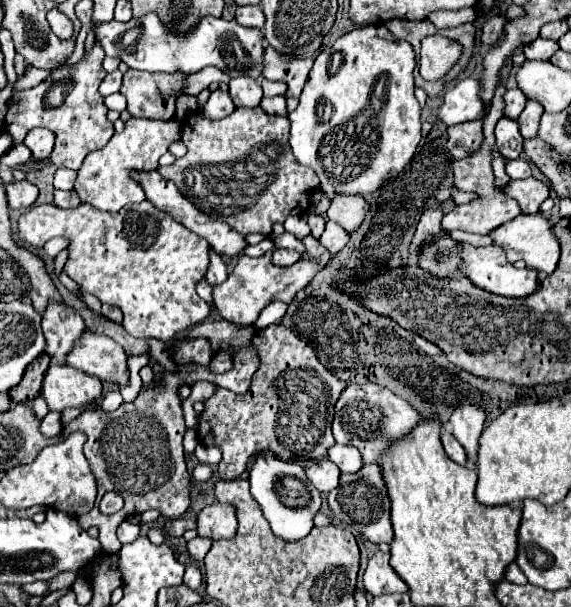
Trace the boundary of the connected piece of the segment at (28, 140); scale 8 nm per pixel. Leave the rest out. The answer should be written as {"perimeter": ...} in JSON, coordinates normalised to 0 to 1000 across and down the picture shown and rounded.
{"perimeter":[[[65,211],[65,214],[54,214],[47,224],[44,224],[44,241],[58,250],[58,260],[86,260],[89,250],[93,250],[93,217],[89,214],[79,214],[79,211]]]}

